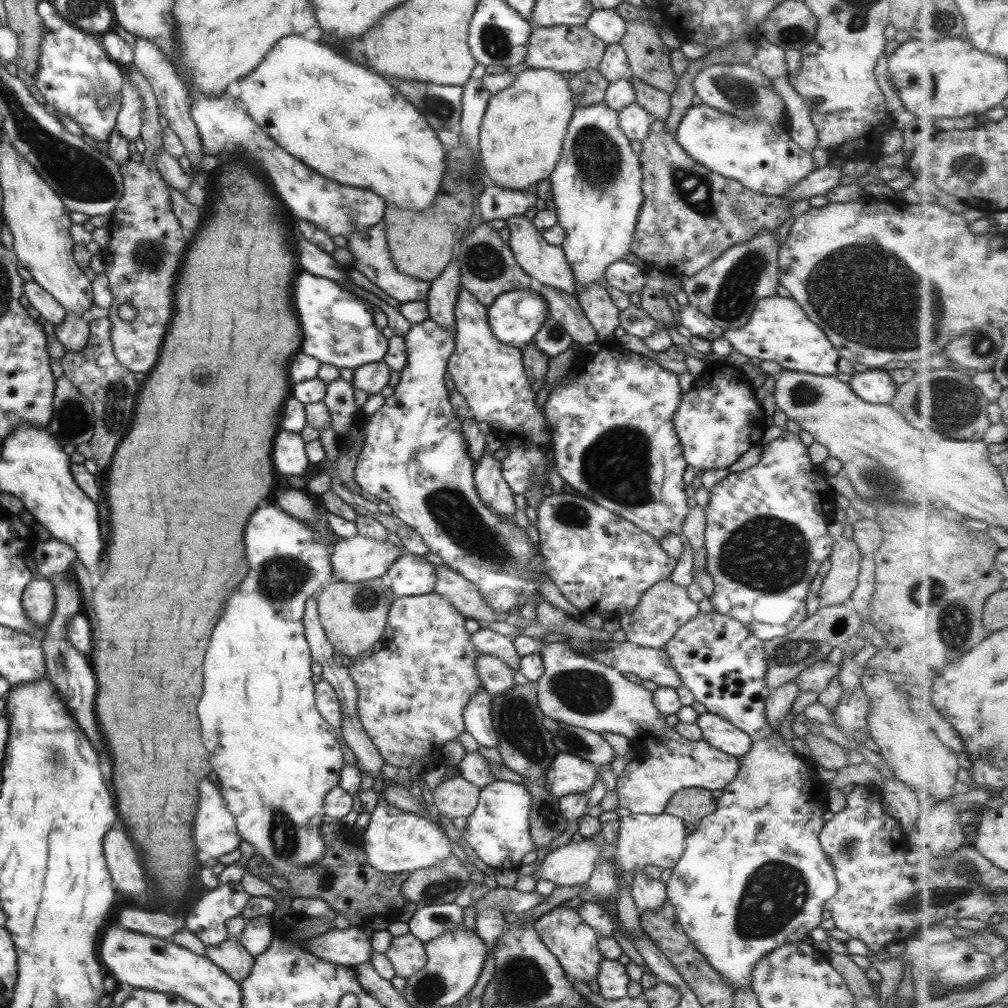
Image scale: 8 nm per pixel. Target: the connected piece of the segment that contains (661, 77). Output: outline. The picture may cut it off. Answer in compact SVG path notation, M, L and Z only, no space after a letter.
M627 20L625 32L618 43L625 52L629 67L629 75L635 76L637 80L645 82L657 90L666 92L668 95L676 89L678 78L675 77L670 65L670 52L658 36L657 27L649 20Z

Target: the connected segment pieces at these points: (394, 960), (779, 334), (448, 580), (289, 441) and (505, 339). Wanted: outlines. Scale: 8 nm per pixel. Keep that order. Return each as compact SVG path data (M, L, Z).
M410 933L392 938L384 955L392 964L394 975L404 979L421 969L426 962L423 943Z
M777 294L760 298L747 318L747 322L733 330L723 330L721 336L729 341L733 350L737 350L748 358L774 360L782 369L815 374L815 376L834 376L837 350L827 340L825 333L814 322L811 322L802 308L791 298Z
M433 564L435 571L435 586L433 593L445 597L454 609L457 609L466 619L493 622L497 614L483 601L479 589L463 576L447 566Z
M279 429L273 440L270 458L277 474L285 476L301 476L309 466L304 452L303 440L298 433L289 433Z
M537 289L508 290L501 293L486 308L486 313L491 334L503 345L518 349L532 340L537 328L543 324L543 318L548 316L545 299Z

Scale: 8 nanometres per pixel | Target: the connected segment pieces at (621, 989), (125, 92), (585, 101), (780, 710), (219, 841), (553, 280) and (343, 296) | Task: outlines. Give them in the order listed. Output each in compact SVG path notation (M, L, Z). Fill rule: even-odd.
M602 958L599 962L599 972L595 974L599 992L604 1000L618 1000L623 998L627 992L629 977L625 973L625 965L616 960Z
M126 77L121 84L120 94L120 106L114 126L115 130L121 134L121 138L125 138L129 143L139 138L143 106L139 102L139 94L131 88L131 82Z
M595 68L567 75L567 84L574 106L587 106L603 100L608 82Z
M791 680L780 687L768 689L763 711L771 732L777 732L780 720L784 720L785 715L791 711L793 700L798 697L799 687L795 682Z
M201 780L197 784L199 796L197 796L197 806L195 806L195 816L193 816L193 839L199 853L204 858L215 858L221 854L227 854L239 846L241 838L237 836L235 820L226 802L220 794L220 790L209 780Z
M523 214L506 218L505 226L509 228L509 238L506 242L507 246L511 249L519 268L523 270L527 276L534 279L537 286L549 286L549 288L561 290L561 292L575 297L573 273L571 273L571 267L569 267L569 263L567 263L567 259L565 259L563 249L561 249L560 246L547 244L547 241L542 237L542 233L540 233Z
M297 272L291 282L295 312L301 329L299 350L320 363L335 368L357 368L381 361L387 352L387 338L374 325L373 305L327 278Z

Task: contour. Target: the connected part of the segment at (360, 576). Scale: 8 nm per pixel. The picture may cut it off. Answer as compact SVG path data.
M357 534L331 546L331 579L347 583L381 578L403 549L387 539L377 541Z

